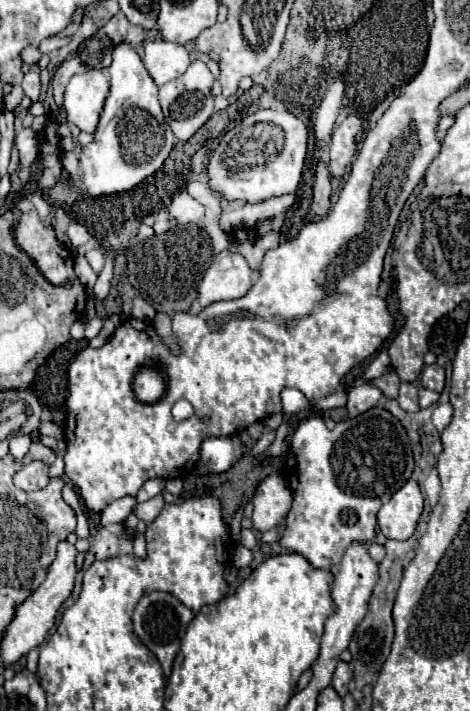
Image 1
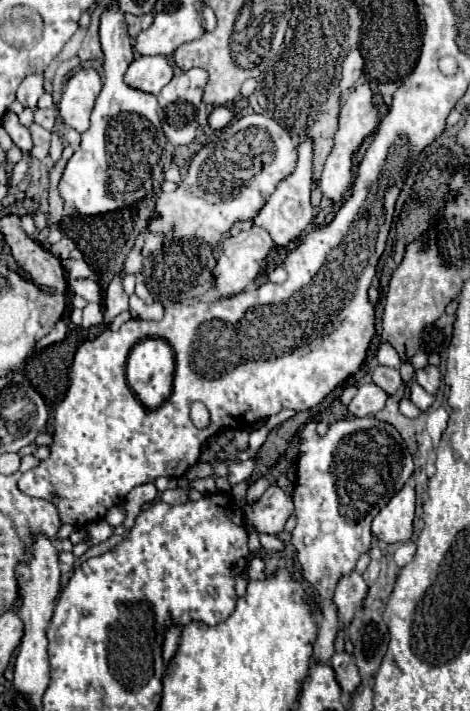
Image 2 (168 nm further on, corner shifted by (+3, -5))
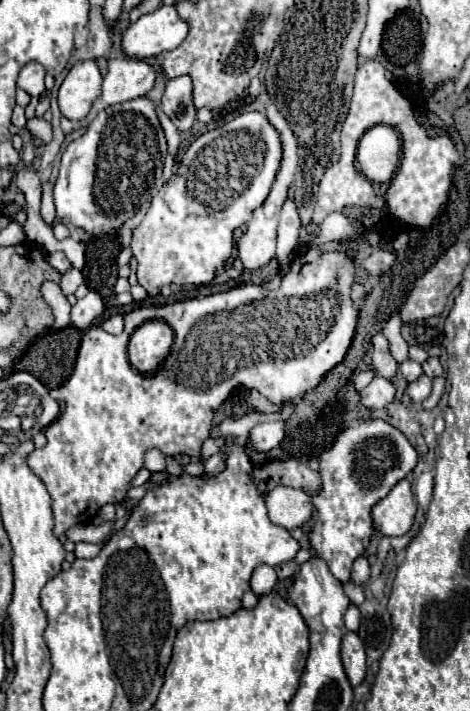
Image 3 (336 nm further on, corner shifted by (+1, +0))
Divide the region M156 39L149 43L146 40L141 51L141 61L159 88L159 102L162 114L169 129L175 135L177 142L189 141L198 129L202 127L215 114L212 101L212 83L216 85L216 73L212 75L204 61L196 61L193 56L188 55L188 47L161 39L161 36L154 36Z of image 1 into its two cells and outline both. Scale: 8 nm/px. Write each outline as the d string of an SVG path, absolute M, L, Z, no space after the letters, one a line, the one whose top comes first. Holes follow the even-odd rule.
M154 36L156 39L149 43L146 40L141 51L141 61L152 77L154 83L160 88L165 83L173 81L188 70L193 56L188 55L188 47L161 39L161 36Z
M194 58L188 70L181 77L160 86L159 102L162 114L177 142L189 141L217 111L217 107L214 108L214 101L212 101L212 83L216 85L216 77L216 73L212 75L204 61L196 61Z

